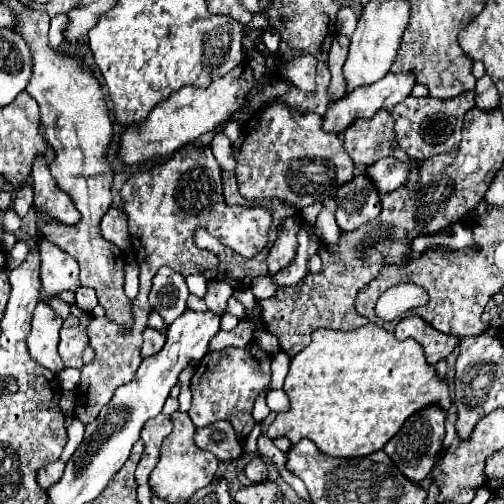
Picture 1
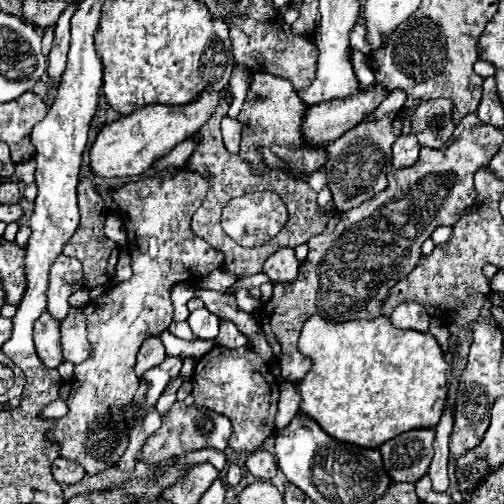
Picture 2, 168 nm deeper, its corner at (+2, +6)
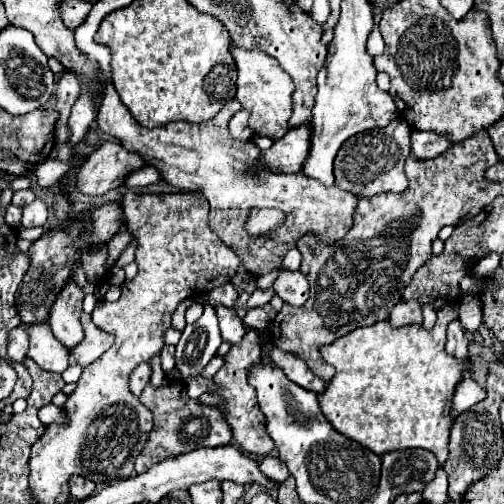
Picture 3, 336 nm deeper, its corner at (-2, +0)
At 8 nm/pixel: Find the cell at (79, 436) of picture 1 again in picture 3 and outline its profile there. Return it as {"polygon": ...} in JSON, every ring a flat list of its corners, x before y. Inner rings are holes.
{"polygon":[[48,404,40,410,40,422,42,424,52,424,52,422,64,422,66,420,66,414,60,406,54,406,54,404]]}

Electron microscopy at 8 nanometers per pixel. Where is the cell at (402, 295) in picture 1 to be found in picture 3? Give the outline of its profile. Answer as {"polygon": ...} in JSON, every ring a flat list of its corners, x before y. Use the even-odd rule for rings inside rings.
{"polygon":[[488,132,474,134,472,138,464,140,464,144,454,144,450,150,432,160,416,160,416,156,410,154,406,160,406,174,410,180,408,188,400,194,380,194,372,198,362,198,356,210,356,222,346,238,330,246,314,246,310,242,312,236,304,234,304,238,300,238,296,246,302,254,300,272,310,282,310,300,300,308,284,304,284,308,278,312,278,316,268,328,272,334,272,342,276,338,276,346,282,352,290,352,302,358,316,376,330,382,334,376,334,368,322,360,318,350,358,326,370,326,374,322,388,320,390,310,400,302,402,292,410,284,414,272,432,256,432,242,438,238,438,232,446,224,456,226,464,220,470,220,472,212,474,216,480,214,500,194,500,184,488,182,484,178,486,168,494,166,496,162,498,156,494,152]]}

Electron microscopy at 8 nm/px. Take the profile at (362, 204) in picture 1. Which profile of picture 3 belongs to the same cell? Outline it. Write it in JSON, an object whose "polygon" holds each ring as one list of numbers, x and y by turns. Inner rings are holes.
{"polygon":[[404,118,392,120,388,128,378,128,376,132,360,132,360,136,352,136,352,140,346,140,344,148,340,148,336,156,336,186,360,198,380,192,404,192,404,188,408,186,408,178,404,174,404,160,410,154,408,144,410,128]]}

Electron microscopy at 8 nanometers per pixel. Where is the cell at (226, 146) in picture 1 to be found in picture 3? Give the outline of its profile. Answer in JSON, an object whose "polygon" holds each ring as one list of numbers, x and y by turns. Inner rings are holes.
{"polygon":[[242,108,234,114,234,118,230,120,230,132,232,132,232,136,236,136,240,140,250,140,252,138,254,132,248,128,248,110]]}

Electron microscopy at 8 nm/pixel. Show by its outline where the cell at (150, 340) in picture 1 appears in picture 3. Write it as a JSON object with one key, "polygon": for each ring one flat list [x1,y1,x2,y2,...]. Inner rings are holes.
{"polygon":[[144,362,144,364,140,364,138,368,132,370,132,374,130,374,130,390,132,390,132,394,140,396,140,392,144,390,144,386,150,380,150,374,152,374,152,370,150,370,148,362]]}

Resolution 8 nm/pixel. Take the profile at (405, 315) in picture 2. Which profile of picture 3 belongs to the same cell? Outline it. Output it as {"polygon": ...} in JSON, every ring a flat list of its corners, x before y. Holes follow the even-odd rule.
{"polygon":[[400,300,392,312,388,322,392,326,408,326,408,324,422,324,422,310,420,310,420,302,416,300]]}

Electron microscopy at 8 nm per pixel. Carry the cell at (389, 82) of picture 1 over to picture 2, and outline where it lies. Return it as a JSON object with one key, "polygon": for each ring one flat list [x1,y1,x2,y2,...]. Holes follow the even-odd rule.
{"polygon":[[378,82,372,84,366,90,360,90,360,94,354,94,352,98,342,98,336,102,320,102,320,106,308,106,306,116,304,116,304,124,302,124,302,136,306,142,310,144,330,144,336,138,340,138,342,134,346,134,348,130,356,128,360,122,364,120,372,120,372,110,376,110,376,106,380,106,380,102,388,96,388,90,384,90,384,86,380,86]]}

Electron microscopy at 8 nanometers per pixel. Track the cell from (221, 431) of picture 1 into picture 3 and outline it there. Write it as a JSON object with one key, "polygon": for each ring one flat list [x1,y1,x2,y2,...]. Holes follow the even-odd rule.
{"polygon":[[164,380,164,382,166,384,162,384,160,388,148,384,140,394,140,402,154,414,154,430,150,432,150,438,144,450,136,458,138,474,146,472,148,468,152,468,152,464,164,458,180,456,184,452,190,452,202,446,224,446,224,444,230,444,232,440,232,430,216,406,206,406,206,404,200,404,198,400,188,398,186,386,182,380]]}

